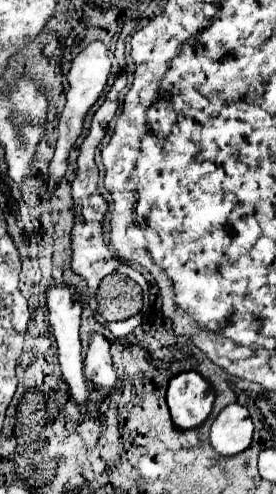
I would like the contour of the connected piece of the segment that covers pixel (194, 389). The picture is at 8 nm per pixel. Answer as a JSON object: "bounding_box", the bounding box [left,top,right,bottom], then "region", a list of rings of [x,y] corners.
{"bounding_box":[168,372,214,430],"region":[[[184,372],[170,380],[168,408],[180,430],[200,426],[214,404],[214,388],[198,372]]]}

